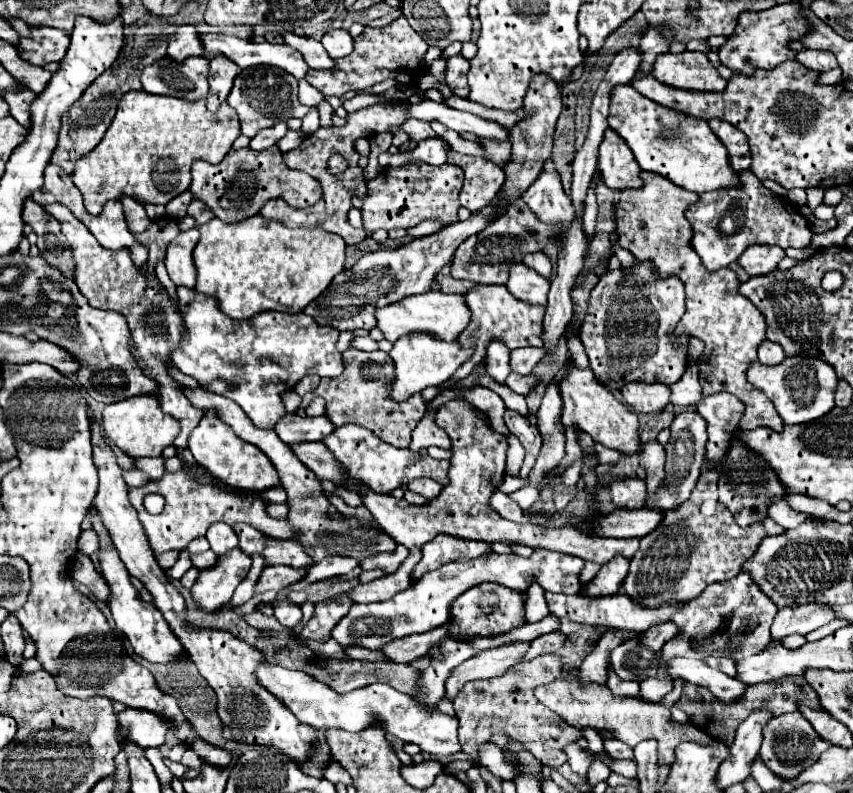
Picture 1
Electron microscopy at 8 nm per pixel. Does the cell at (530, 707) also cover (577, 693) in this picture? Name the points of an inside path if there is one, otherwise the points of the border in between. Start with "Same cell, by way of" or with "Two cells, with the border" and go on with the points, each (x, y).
Two cells, with the border (563, 677), (543, 685), (542, 688), (538, 688), (535, 693), (536, 698), (546, 708), (555, 712), (562, 720), (570, 724), (570, 726), (583, 729)

